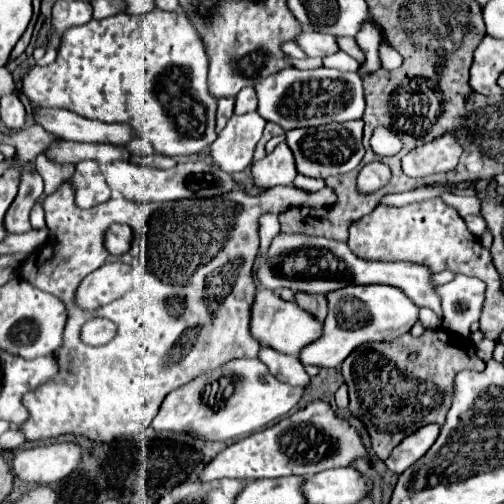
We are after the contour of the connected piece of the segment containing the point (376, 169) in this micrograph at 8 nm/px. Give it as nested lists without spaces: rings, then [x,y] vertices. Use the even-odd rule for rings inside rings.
[[[372,162],[368,166],[364,166],[358,174],[358,190],[360,192],[374,192],[380,186],[384,186],[390,178],[390,168],[380,164],[380,162]]]

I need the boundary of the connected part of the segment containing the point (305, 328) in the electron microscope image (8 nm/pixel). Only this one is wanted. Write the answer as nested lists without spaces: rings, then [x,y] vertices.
[[[260,288],[256,292],[256,300],[252,304],[252,324],[250,324],[250,328],[252,328],[252,336],[256,336],[256,340],[262,346],[270,346],[270,348],[276,348],[276,352],[296,356],[306,344],[314,342],[320,336],[322,322],[318,322],[316,318],[312,318],[310,314],[300,310],[296,302],[286,302],[280,296],[276,296],[272,290]]]

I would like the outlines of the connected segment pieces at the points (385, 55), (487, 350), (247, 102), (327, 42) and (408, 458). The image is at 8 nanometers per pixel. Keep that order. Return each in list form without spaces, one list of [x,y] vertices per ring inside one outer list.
[[[384,36],[380,42],[380,60],[382,60],[382,68],[386,68],[386,70],[394,70],[402,64],[402,56],[390,46],[390,42]]]
[[[484,338],[479,344],[476,345],[476,354],[485,363],[487,363],[493,358],[494,347],[494,341]]]
[[[244,88],[238,96],[236,96],[236,104],[234,104],[234,114],[248,114],[256,110],[256,92],[254,88]]]
[[[302,32],[296,42],[312,58],[324,58],[324,56],[336,54],[340,50],[334,36],[320,34],[320,32]]]
[[[426,424],[424,428],[416,430],[412,436],[404,438],[388,456],[388,460],[384,462],[388,470],[400,474],[404,472],[408,466],[412,466],[420,456],[426,454],[426,450],[436,442],[436,436],[440,432],[438,424]]]

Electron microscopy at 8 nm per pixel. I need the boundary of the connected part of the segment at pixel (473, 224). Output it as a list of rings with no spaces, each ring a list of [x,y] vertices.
[[[466,216],[466,226],[476,238],[480,238],[484,228],[486,228],[486,222],[482,218],[476,218],[476,216]]]

